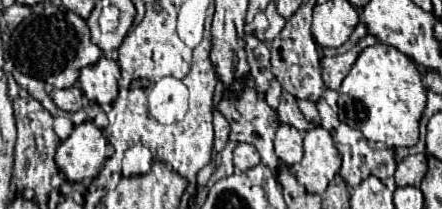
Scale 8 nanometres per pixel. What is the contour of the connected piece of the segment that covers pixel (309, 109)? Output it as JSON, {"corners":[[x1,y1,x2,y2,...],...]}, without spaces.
{"corners":[[298,100,298,106,302,110,302,114,312,120,312,122,318,122,318,110,316,110,316,104,314,102,308,102,308,100]]}

